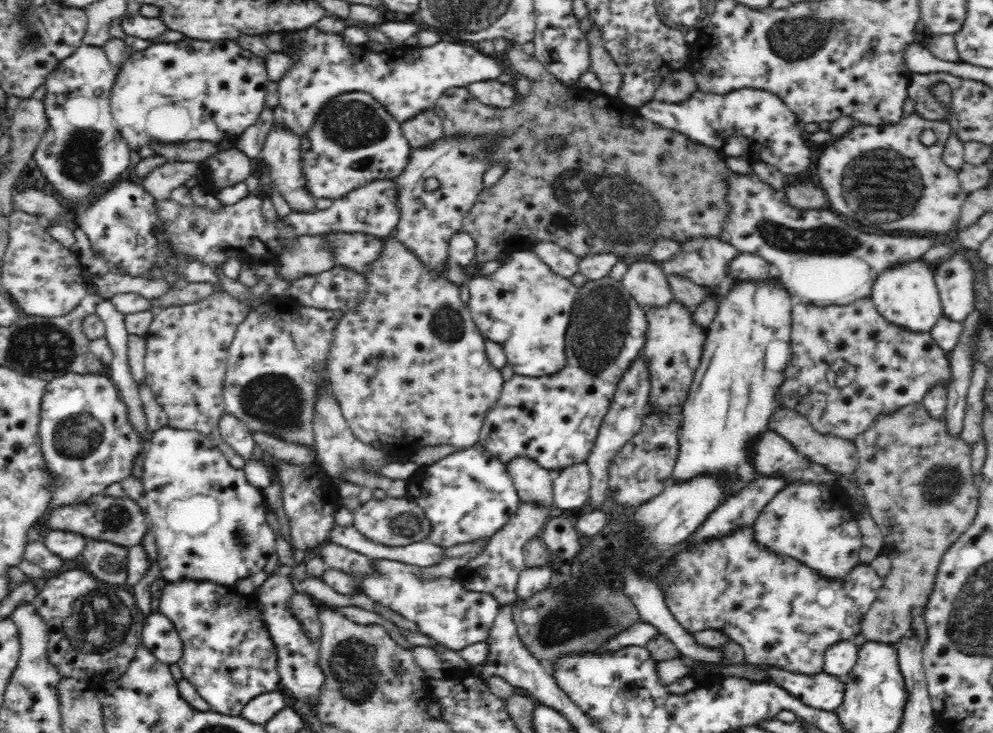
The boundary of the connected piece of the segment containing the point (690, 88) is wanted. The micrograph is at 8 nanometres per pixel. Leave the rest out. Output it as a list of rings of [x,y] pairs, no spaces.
[[[686,69],[675,71],[664,78],[660,87],[654,92],[654,99],[668,104],[680,104],[688,100],[698,90],[694,77]]]

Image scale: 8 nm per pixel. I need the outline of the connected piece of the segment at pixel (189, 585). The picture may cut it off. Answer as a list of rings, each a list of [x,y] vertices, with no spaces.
[[[191,578],[162,583],[161,590],[158,610],[174,624],[182,639],[182,658],[176,662],[182,678],[196,686],[214,712],[241,716],[243,706],[252,698],[279,690],[274,646],[262,627],[255,596],[248,602],[236,602],[238,594],[222,584]]]

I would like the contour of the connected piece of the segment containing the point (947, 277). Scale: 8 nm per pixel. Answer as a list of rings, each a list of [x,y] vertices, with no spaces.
[[[951,256],[934,272],[943,316],[954,322],[964,322],[966,316],[976,310],[974,307],[973,266],[963,256]]]

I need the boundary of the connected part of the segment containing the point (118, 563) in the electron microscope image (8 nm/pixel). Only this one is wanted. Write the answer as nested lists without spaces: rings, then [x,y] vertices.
[[[89,539],[82,558],[91,575],[111,584],[122,584],[127,580],[128,547],[111,542]]]

